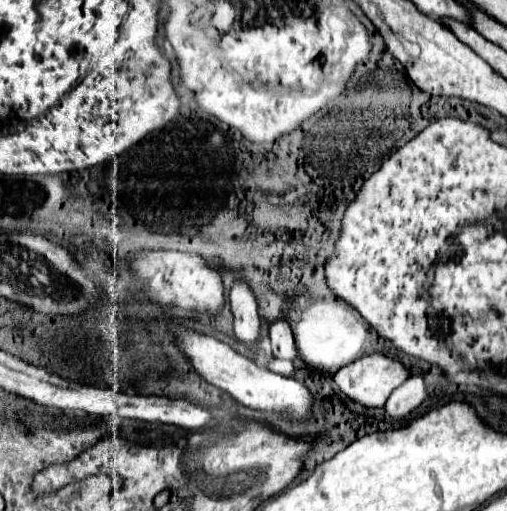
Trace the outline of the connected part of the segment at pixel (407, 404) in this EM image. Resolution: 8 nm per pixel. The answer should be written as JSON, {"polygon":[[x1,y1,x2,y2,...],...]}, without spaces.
{"polygon":[[409,377,403,385,399,385,391,395,389,401,385,403,385,413,393,419,401,419,405,415,409,415,413,409,417,409,423,399,427,397,425,393,425,385,423,385,423,377]]}

